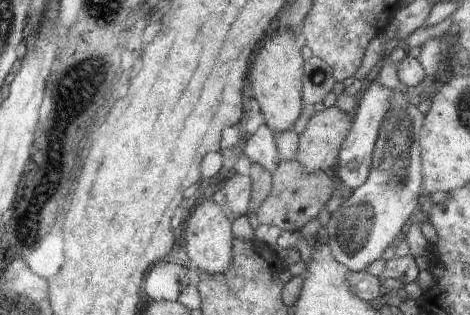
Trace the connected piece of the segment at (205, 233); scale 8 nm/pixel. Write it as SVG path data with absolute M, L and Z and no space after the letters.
M208 197L200 201L190 219L186 221L186 253L191 261L191 272L204 270L207 274L222 273L232 261L233 234L231 221L226 218L223 208Z

